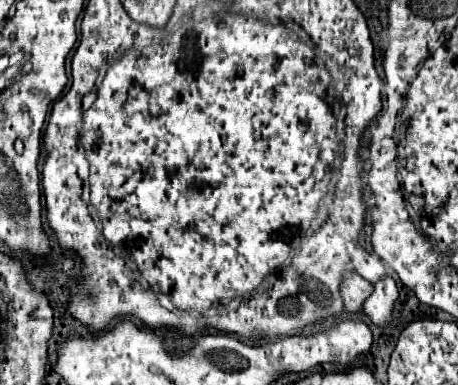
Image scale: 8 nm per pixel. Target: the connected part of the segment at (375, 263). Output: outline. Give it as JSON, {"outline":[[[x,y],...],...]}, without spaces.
{"outline":[[[361,245],[351,247],[351,263],[369,283],[381,279],[385,275],[385,263],[377,255],[369,255]]]}

